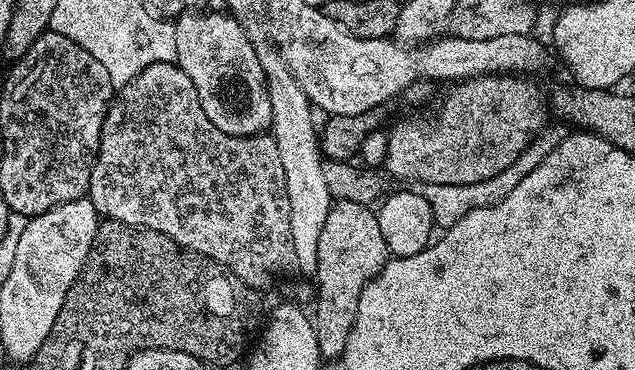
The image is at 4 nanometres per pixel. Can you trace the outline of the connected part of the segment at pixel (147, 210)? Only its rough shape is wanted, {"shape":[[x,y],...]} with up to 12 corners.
{"shape":[[176,63],[109,103],[87,194],[260,291],[294,272],[272,136]]}

